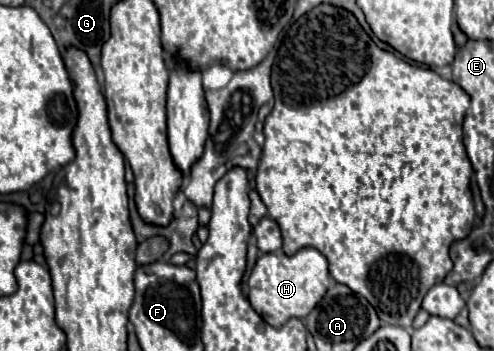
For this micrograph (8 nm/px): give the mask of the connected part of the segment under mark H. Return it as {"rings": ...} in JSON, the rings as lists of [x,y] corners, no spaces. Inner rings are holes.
{"rings":[[[303,248],[299,250],[295,256],[285,256],[283,252],[269,252],[269,254],[263,254],[257,258],[257,264],[249,276],[249,304],[253,306],[253,310],[257,314],[261,314],[261,318],[271,324],[273,328],[281,328],[289,318],[305,318],[315,306],[317,302],[325,296],[327,292],[327,282],[329,282],[329,270],[327,270],[327,260],[325,256],[315,250],[315,248]]]}

